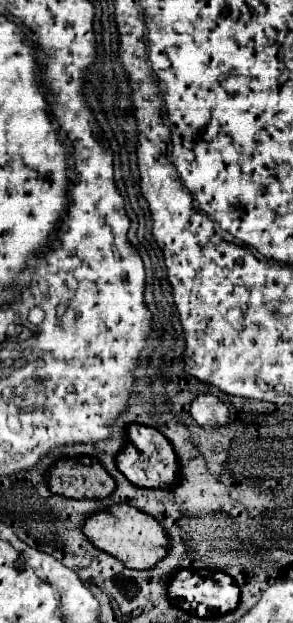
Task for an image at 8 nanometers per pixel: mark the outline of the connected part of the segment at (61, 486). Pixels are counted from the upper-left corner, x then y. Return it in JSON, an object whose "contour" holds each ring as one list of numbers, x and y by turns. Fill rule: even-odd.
{"contour":[[93,456,59,460,49,470,49,488,55,494,75,500,107,498,115,492,115,480]]}

